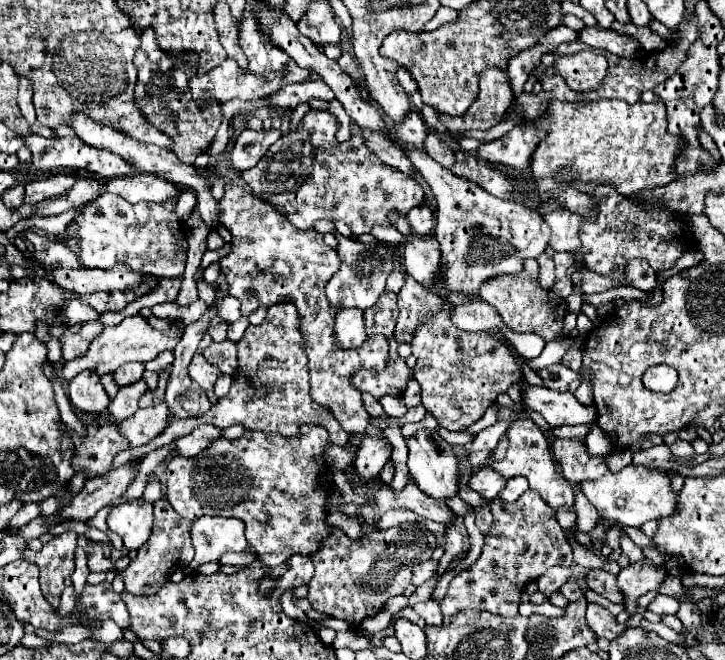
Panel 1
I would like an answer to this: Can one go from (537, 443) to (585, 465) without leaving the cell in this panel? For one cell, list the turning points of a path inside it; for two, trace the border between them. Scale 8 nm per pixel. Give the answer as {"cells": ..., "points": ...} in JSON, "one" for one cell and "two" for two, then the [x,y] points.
{"cells":"two","points":[[552,441],[552,453],[555,457],[555,460],[559,463],[559,466],[563,471],[564,477],[572,485],[576,487]]}

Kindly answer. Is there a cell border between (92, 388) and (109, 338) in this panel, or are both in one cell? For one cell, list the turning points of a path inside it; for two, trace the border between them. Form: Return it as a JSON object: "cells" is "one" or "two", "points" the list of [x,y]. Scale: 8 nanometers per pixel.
{"cells":"two","points":[[66,384],[72,381],[74,375],[80,374],[82,371],[85,370],[93,371],[100,377]]}

